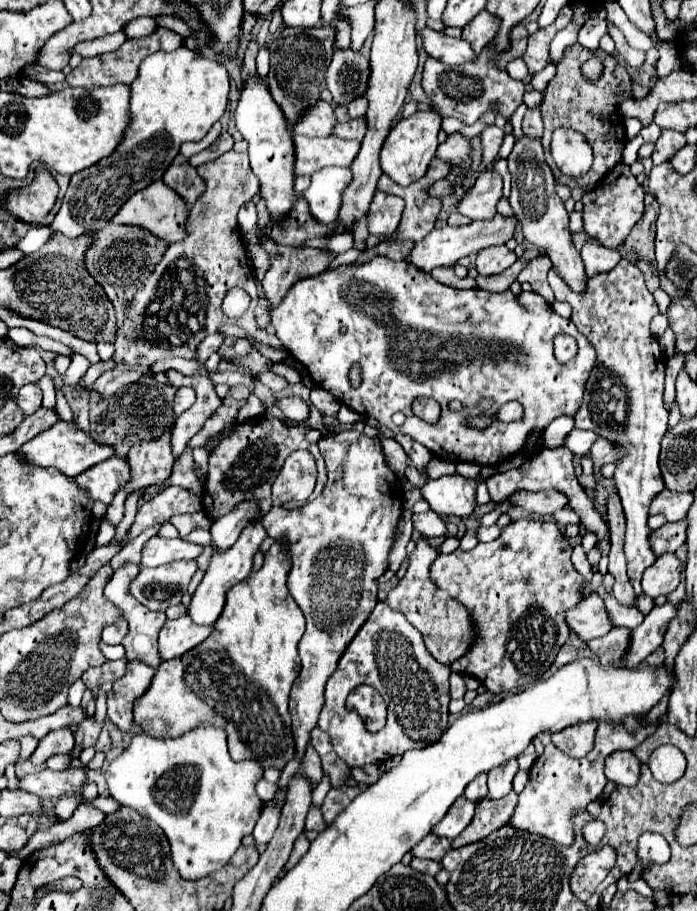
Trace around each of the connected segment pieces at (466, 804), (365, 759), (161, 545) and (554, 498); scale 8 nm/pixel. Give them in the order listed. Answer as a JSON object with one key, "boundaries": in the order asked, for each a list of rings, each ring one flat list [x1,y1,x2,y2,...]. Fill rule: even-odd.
{"boundaries":[[[459,796,453,802,453,808,449,808,445,818,437,824,437,828,433,828,433,834,453,840,469,826,469,822,473,820,473,814,475,814,475,804,465,796]],[[379,602,325,686,325,706,319,716,319,728,331,736,337,756,351,768,383,762,391,756,403,756,407,750,435,744,447,728,449,718,449,674,449,666,433,660,423,644,421,632,409,624,399,610,389,608,387,602],[359,684,377,688,389,708,387,726,377,734,367,732,359,716,349,714,345,708,347,694]],[[153,536,145,542,143,546,143,556,141,556,141,566,161,566,169,564,175,560,191,560,197,558,203,546,185,542,181,538,163,538,163,536]],[[545,490,545,492,517,492,517,496,511,496,511,500,535,514,547,516,553,514,555,510,561,510,567,506,569,498,557,490]]]}

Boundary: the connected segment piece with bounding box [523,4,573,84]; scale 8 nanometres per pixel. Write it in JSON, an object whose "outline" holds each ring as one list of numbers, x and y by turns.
{"outline":[[567,4,567,6,561,8,561,12,559,12,559,16,557,16,557,20,555,20,553,24,549,24,549,26,545,26,545,28,539,28,537,34,531,34,531,36,529,36,529,44,527,44,527,50,525,50,525,54,523,54,523,60,525,60,525,64,527,64,527,68,529,68,529,74,527,74,527,78,523,80,525,84,531,82,533,74,537,74,539,70,543,70,543,68,547,66,547,62,549,62,549,44,551,44,553,36,555,36,561,28,565,28,565,26,569,24,571,16,573,16,573,10,571,10,571,6]]}

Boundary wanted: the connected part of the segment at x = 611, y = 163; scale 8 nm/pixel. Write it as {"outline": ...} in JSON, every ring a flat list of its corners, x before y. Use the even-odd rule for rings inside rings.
{"outline":[[579,42,565,50,563,58,557,62,555,76,551,78,551,82,547,84,547,88,543,92,543,102,541,102,541,112,543,112,543,122,545,122,545,136,541,140,543,142,543,150,545,150,545,162,551,166,553,174,555,174,555,178,559,182,567,184,567,178,561,174,561,170,555,166,555,162,553,162,553,158,549,154,551,134,559,126,569,126,569,128,585,134,587,142,593,148,593,166,591,166,591,170,585,176,581,176,581,180,583,180,581,186,585,188,585,192,595,188,599,184,599,180,605,174,609,174,621,162,621,154,623,154,627,136,625,136,623,118,619,114,619,104,633,96,631,86,633,84,631,84,631,78,627,74,627,68,623,64,619,64,611,54,607,54,603,50,591,52,591,50,583,48],[591,56,599,56,603,60,603,64,605,64,603,76,599,80,595,80,595,82,587,82,581,76,581,64,585,60,589,60],[617,94,621,94,623,98,617,100]]}

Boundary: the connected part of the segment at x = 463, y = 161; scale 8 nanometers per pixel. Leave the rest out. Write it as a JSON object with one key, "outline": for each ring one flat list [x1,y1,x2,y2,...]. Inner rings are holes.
{"outline":[[461,132,449,134,447,140,437,148,437,158,453,168,451,174,457,172,457,176,461,178,465,178,465,172,471,168,471,154,473,154,471,140,467,140]]}

